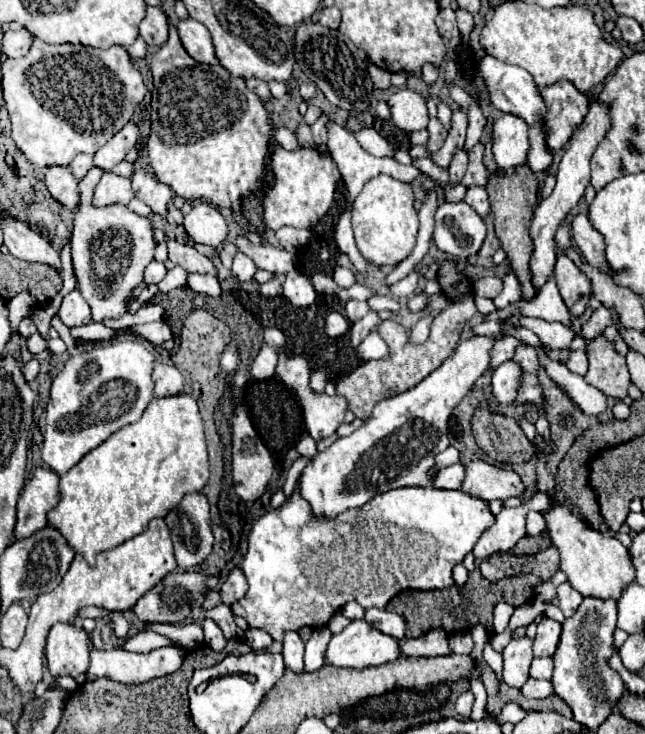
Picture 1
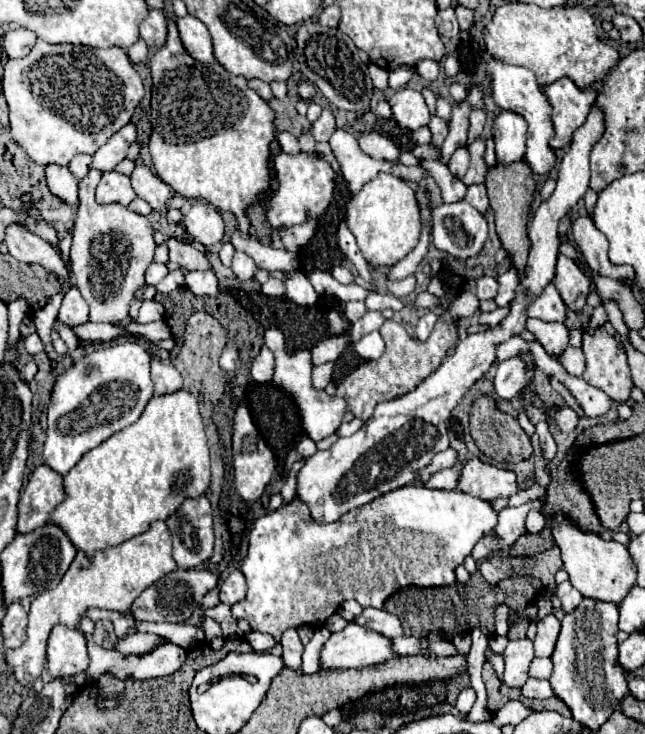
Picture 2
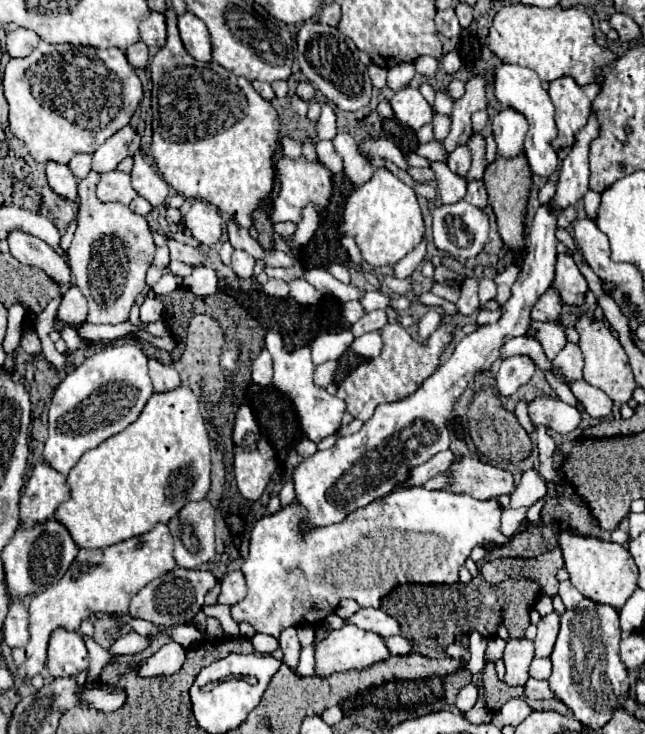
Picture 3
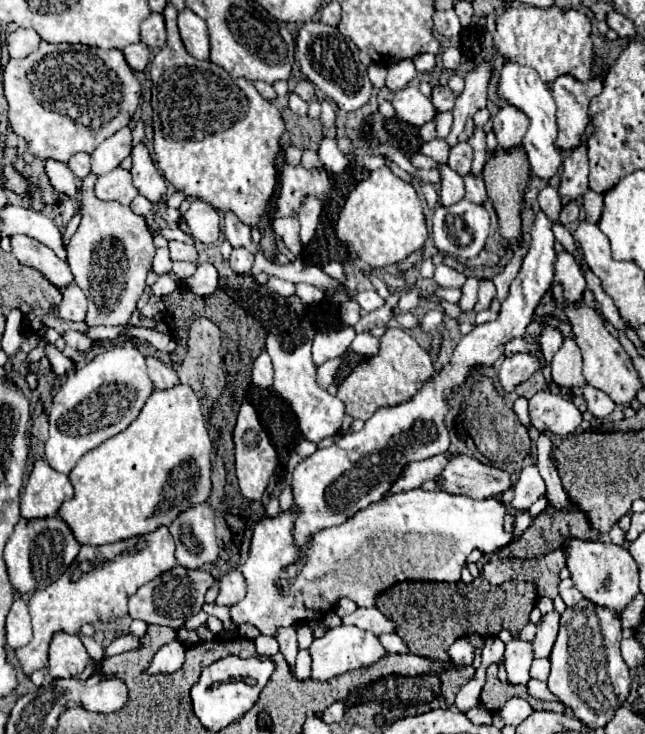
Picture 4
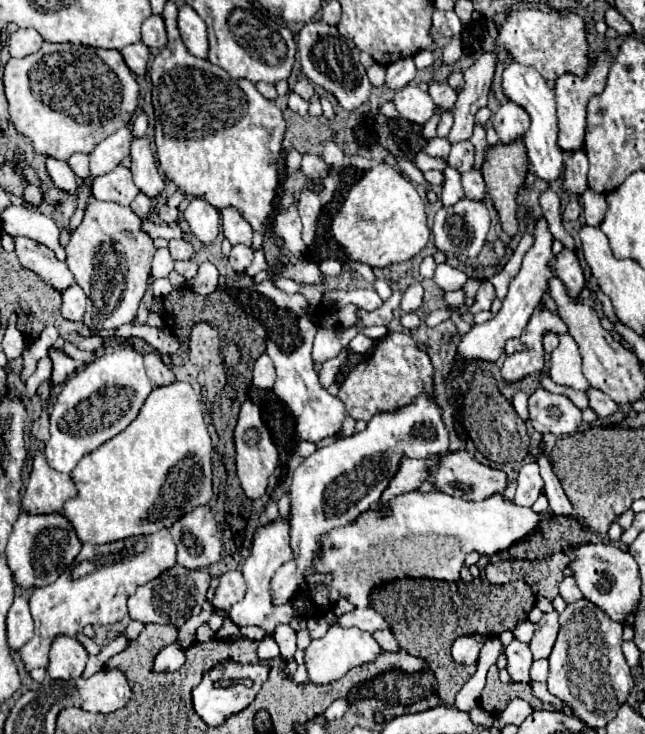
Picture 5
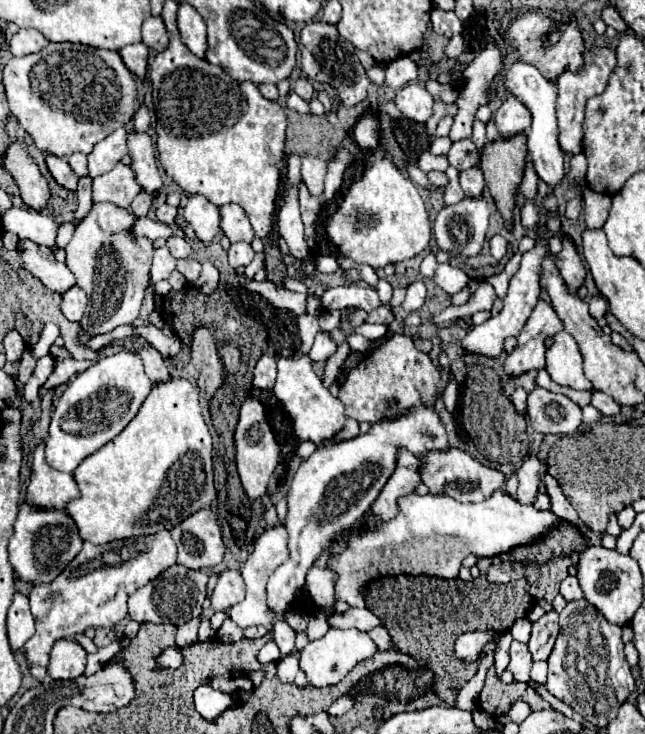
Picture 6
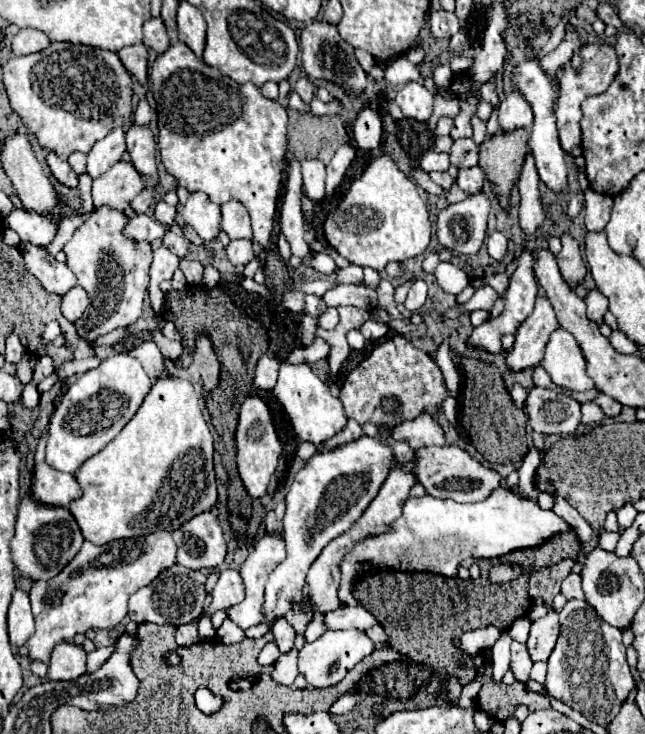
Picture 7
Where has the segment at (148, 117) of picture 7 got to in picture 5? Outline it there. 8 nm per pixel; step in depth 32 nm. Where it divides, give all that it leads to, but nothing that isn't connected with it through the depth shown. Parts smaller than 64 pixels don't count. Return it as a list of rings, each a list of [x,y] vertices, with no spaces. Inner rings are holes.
[[[141,112],[135,118],[132,129],[132,135],[136,137],[145,136],[147,128],[148,128],[148,116],[144,112]]]

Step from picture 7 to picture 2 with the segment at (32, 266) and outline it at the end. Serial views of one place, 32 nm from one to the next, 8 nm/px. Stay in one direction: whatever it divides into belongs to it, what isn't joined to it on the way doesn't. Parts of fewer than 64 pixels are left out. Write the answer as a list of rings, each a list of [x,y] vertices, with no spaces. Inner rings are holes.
[[[8,226],[4,242],[8,246],[8,252],[18,262],[38,264],[38,266],[46,268],[50,274],[54,274],[62,282],[70,276],[64,260],[58,254],[58,250],[52,248],[48,242],[44,242],[40,236],[24,230],[22,226]]]

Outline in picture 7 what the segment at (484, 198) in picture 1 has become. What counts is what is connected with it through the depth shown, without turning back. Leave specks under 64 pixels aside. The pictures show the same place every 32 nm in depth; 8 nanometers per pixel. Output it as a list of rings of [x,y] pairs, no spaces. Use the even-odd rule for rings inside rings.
[[[472,166],[472,168],[460,168],[458,170],[458,186],[466,192],[466,194],[476,194],[482,190],[482,182],[484,182],[484,170],[480,166]]]

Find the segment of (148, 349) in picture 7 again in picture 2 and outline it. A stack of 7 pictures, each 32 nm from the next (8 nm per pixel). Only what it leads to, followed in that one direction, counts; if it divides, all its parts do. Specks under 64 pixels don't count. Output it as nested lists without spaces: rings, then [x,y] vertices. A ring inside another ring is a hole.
[[[160,360],[150,362],[150,376],[154,382],[154,394],[168,394],[182,388],[182,376],[174,366],[162,364]]]

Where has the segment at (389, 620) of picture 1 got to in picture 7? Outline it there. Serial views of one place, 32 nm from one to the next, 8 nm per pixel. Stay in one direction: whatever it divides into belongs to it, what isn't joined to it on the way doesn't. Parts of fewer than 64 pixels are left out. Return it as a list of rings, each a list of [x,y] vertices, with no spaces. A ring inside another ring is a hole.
[[[340,606],[324,614],[324,624],[328,630],[346,630],[346,628],[366,630],[376,624],[376,618],[362,606]]]

